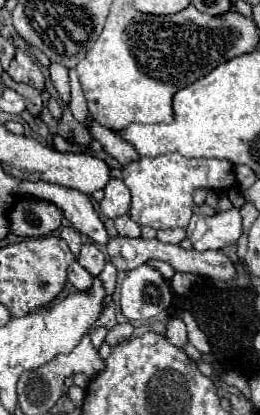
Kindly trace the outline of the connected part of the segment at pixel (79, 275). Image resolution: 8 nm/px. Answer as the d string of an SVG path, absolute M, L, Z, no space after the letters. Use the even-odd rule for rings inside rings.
M73 261L71 267L67 269L67 279L69 279L69 281L75 285L75 289L79 289L79 291L89 289L89 287L91 287L91 281L93 281L93 277L91 277L77 261Z

